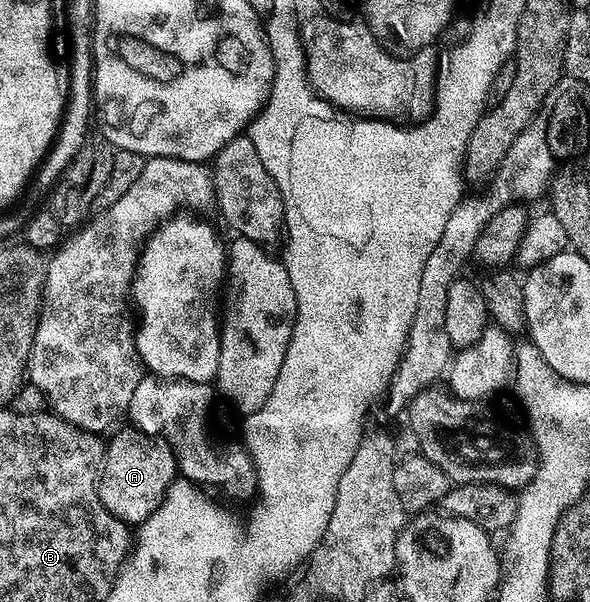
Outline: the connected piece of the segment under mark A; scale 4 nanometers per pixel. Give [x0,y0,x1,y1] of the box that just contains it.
[100,426,178,526]

